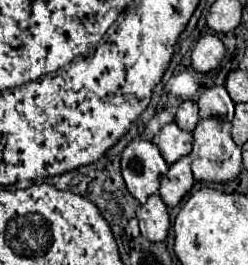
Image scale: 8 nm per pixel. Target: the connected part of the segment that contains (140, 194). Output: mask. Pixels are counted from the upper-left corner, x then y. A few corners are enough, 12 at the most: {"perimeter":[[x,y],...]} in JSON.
{"perimeter":[[133,140],[123,150],[121,172],[141,204],[159,190],[169,166],[159,148]]}

